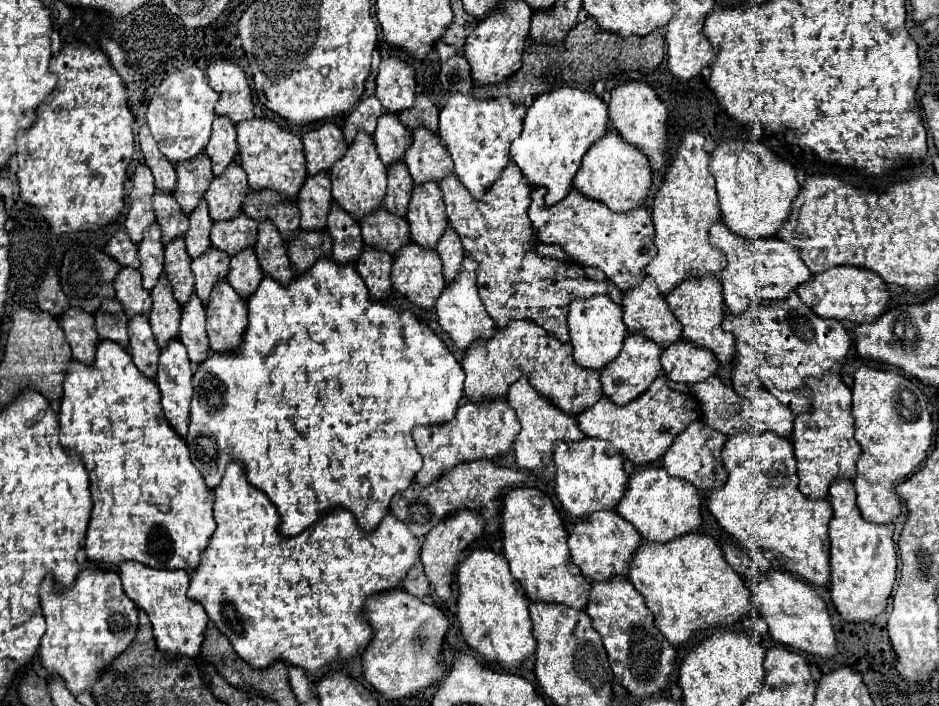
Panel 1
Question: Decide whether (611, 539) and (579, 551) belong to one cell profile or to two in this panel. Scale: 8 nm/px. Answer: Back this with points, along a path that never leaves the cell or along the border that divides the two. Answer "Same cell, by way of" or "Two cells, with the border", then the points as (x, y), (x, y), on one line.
Same cell, by way of (596, 546)

